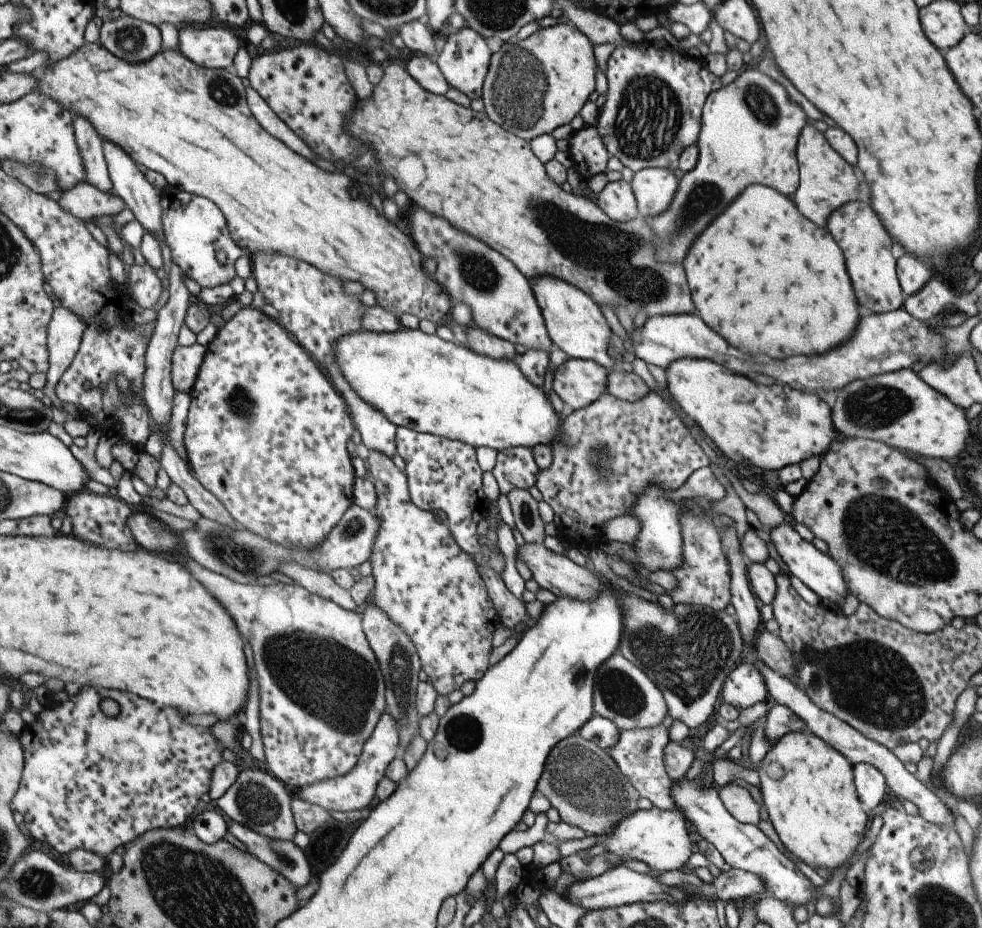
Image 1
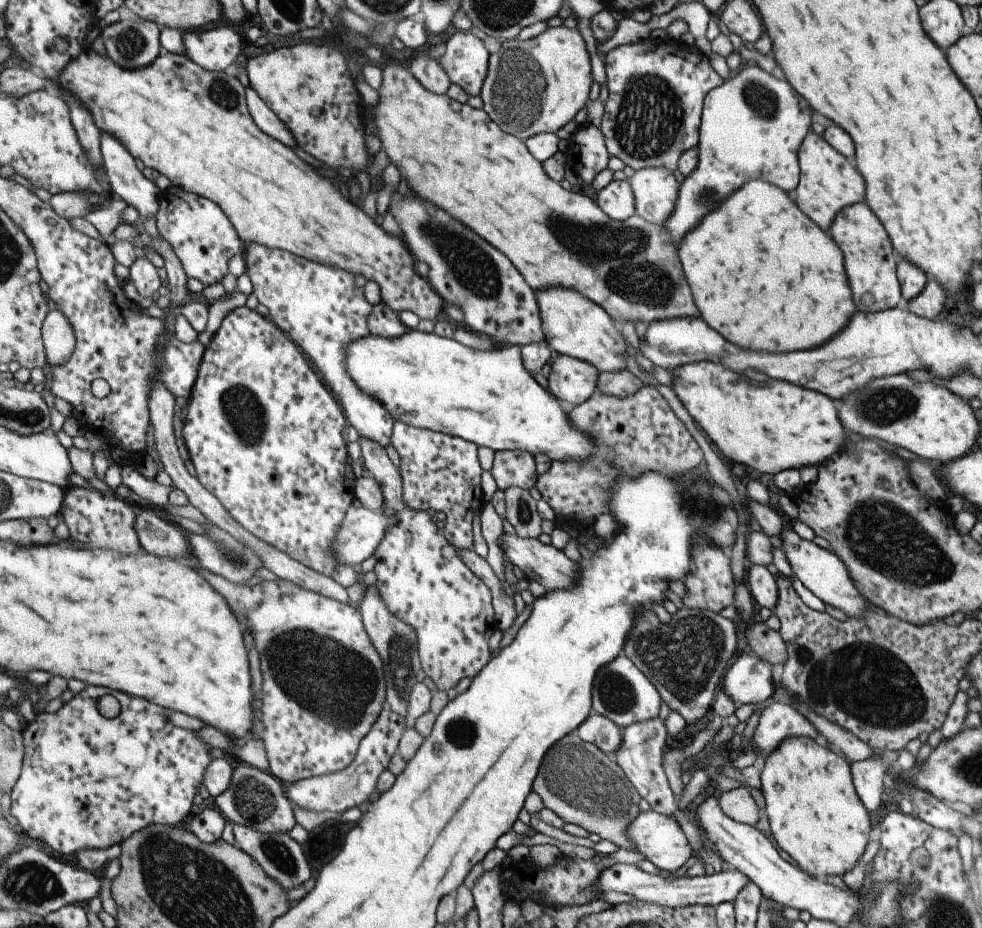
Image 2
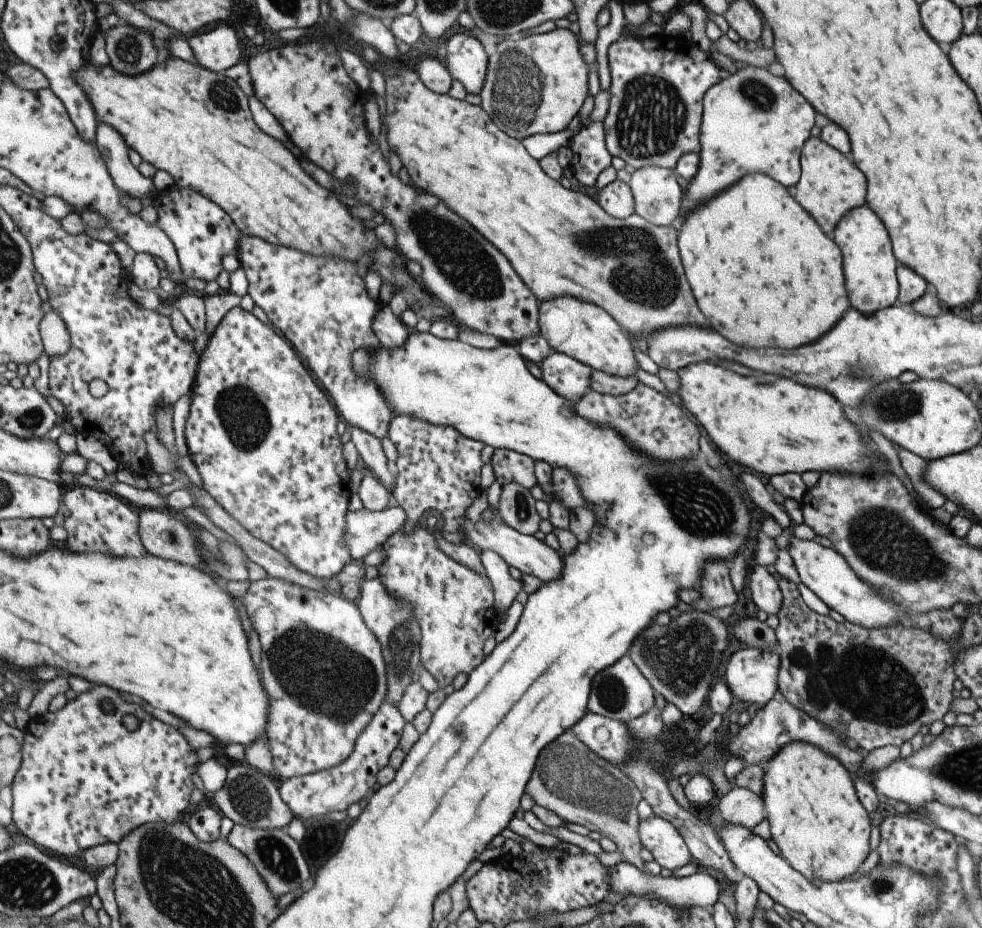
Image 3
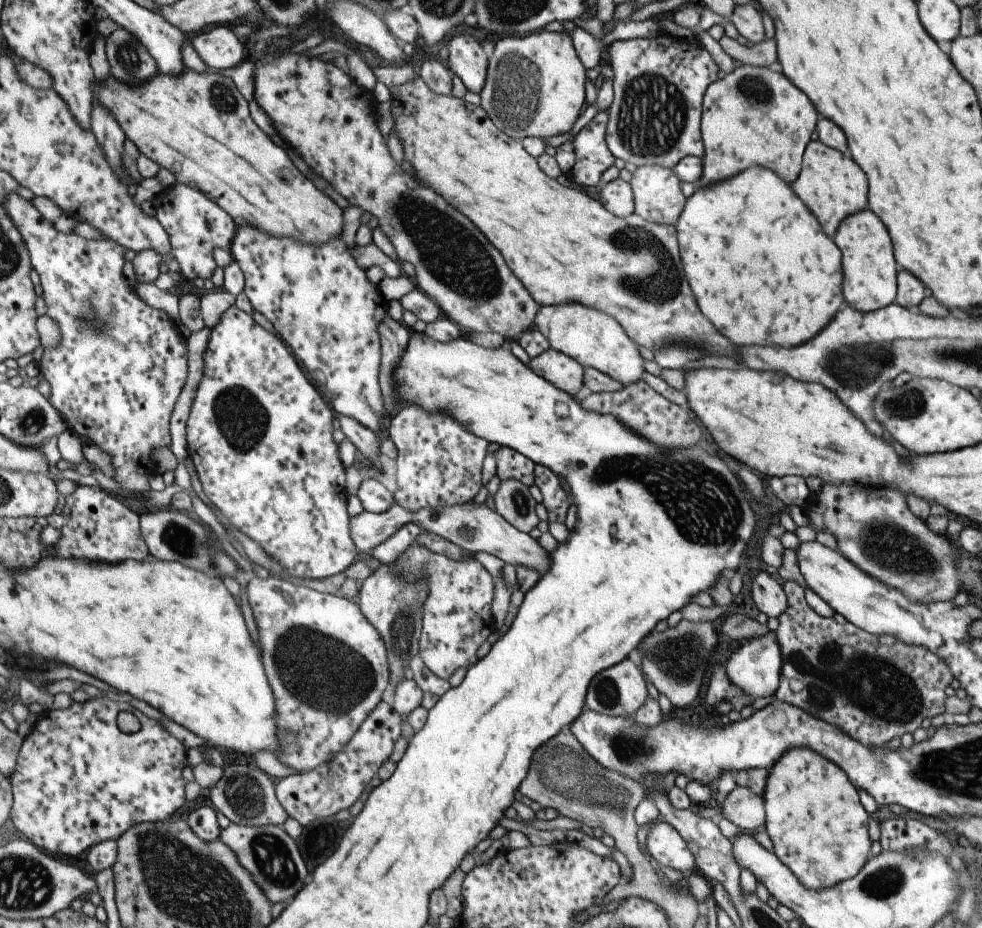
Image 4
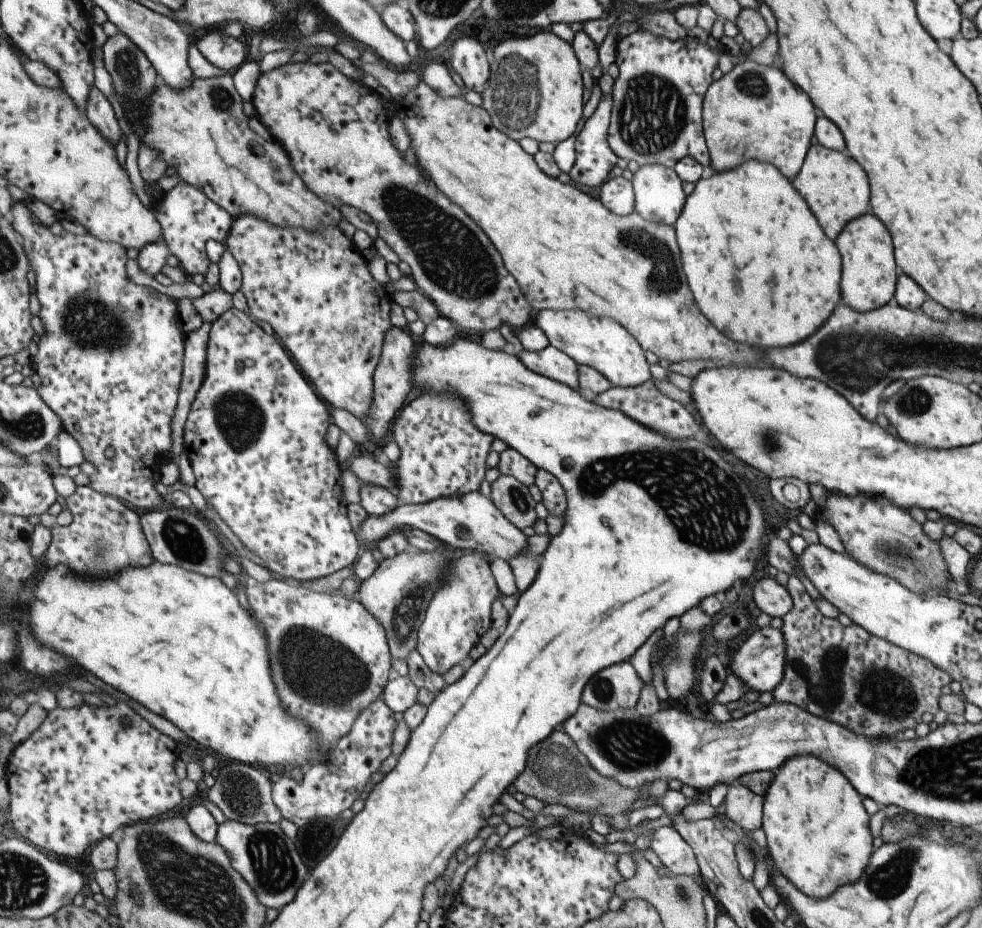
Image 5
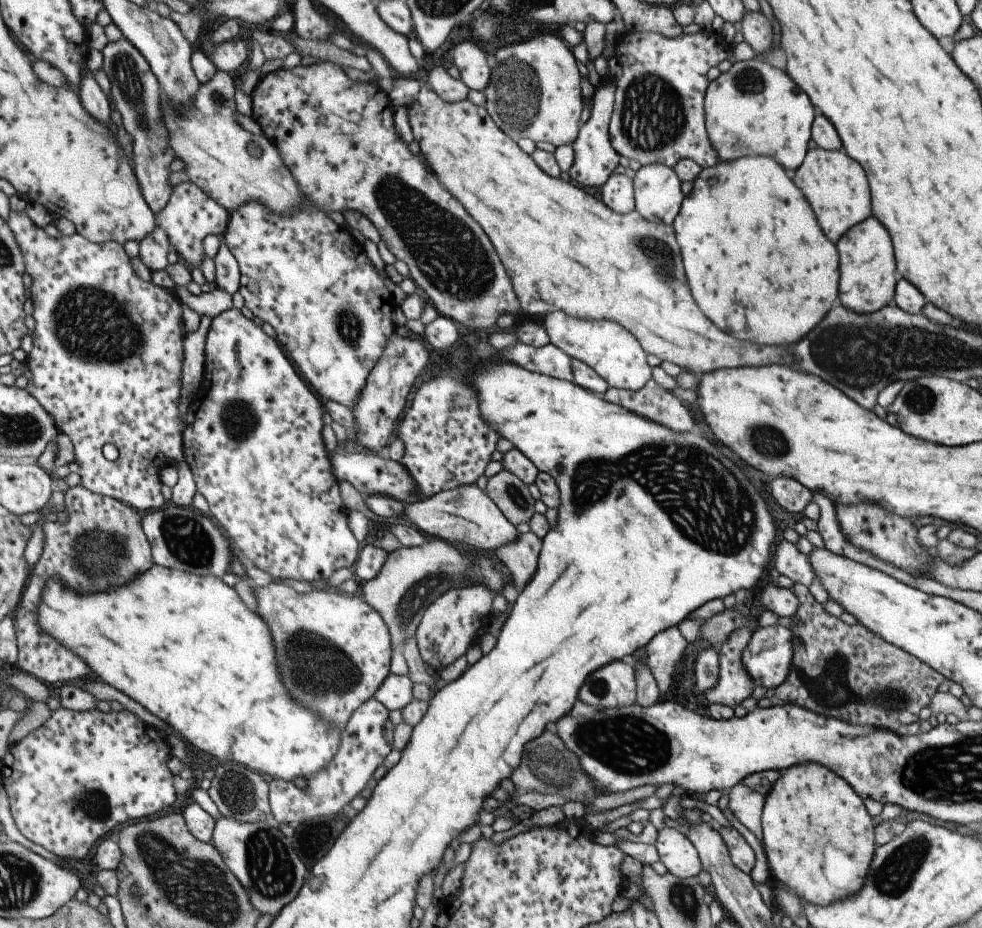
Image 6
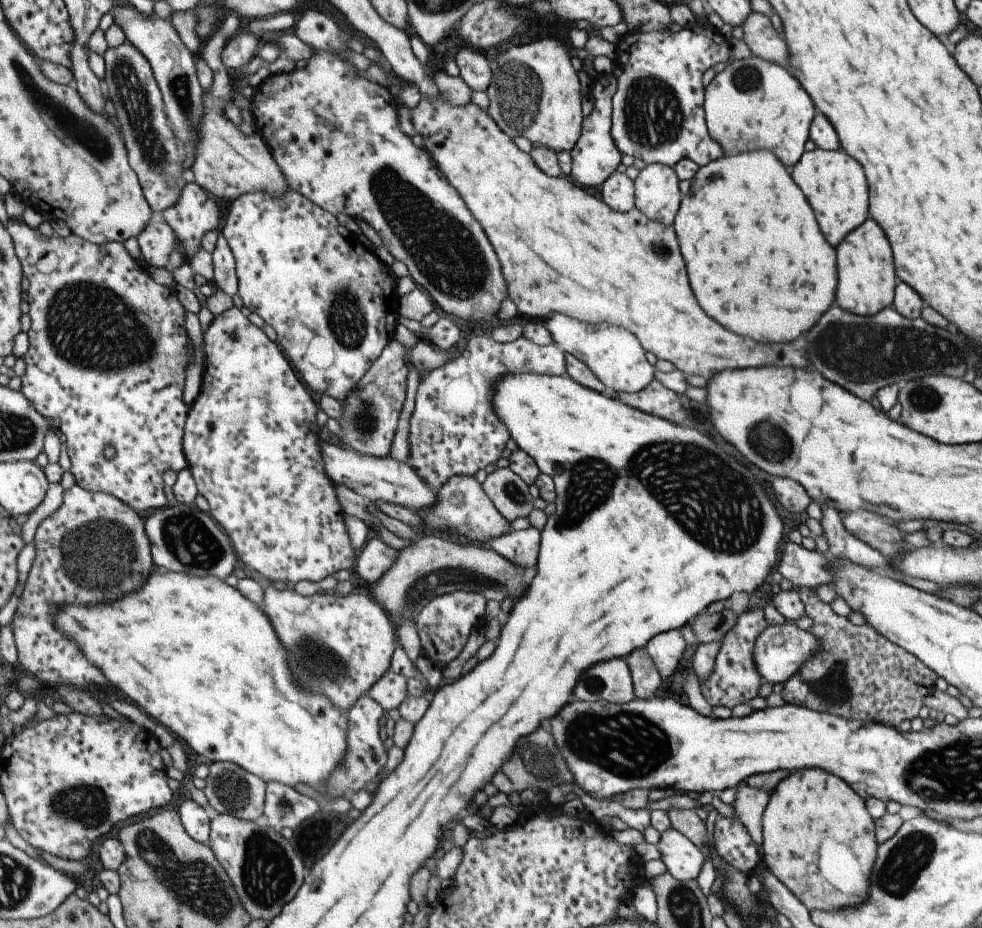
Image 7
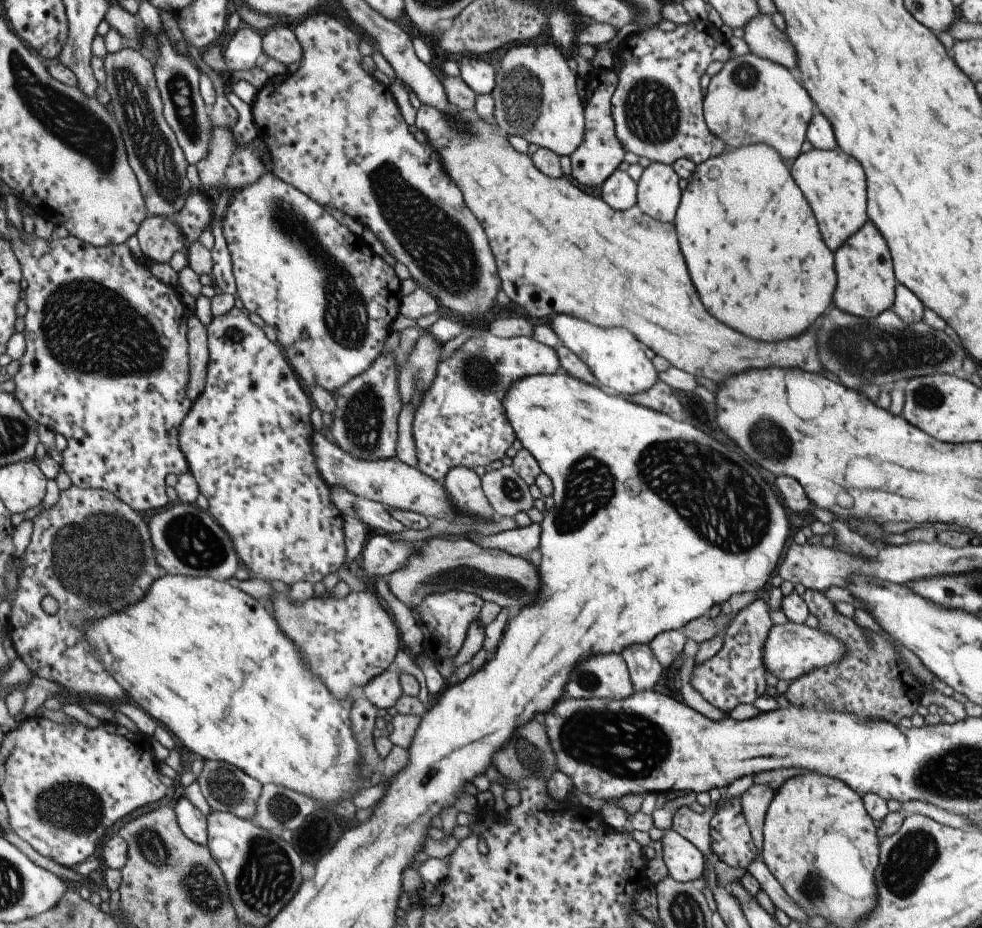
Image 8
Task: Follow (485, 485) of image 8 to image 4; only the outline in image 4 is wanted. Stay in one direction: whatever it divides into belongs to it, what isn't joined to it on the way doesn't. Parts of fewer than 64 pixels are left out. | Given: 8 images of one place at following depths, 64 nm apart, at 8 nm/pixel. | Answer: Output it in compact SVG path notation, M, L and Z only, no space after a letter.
M500 480L499 488L493 496L495 512L521 532L531 532L537 526L538 518L528 486L516 480Z

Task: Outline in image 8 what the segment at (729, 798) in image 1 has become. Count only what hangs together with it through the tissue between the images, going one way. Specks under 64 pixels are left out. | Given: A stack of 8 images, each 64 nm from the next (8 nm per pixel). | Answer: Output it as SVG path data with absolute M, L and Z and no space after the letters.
M752 784L740 794L741 814L757 850L762 848L762 824L773 794L775 791L765 784Z

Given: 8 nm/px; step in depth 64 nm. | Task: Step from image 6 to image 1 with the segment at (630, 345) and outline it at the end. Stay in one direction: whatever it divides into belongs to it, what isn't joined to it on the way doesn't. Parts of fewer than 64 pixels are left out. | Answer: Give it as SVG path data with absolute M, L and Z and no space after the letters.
M538 277L529 284L552 348L557 346L569 359L591 360L605 371L616 368L609 344L612 332L598 305L586 293L552 277Z

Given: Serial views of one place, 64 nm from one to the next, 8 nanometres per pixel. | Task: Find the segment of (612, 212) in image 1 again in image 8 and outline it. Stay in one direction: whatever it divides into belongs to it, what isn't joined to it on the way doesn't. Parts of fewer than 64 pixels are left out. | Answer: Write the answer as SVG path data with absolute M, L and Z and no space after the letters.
M615 169L601 185L600 198L613 210L627 210L635 205L636 183L625 171Z

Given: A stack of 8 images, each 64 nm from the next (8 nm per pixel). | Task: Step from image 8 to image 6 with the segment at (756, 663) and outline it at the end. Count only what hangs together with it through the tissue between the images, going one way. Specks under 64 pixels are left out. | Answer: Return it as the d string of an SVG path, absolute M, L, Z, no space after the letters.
M745 625L737 628L727 636L727 640L717 650L719 678L715 686L703 694L709 705L723 704L733 708L751 696L751 690L755 685L741 666L741 653L745 650L753 632L754 630Z

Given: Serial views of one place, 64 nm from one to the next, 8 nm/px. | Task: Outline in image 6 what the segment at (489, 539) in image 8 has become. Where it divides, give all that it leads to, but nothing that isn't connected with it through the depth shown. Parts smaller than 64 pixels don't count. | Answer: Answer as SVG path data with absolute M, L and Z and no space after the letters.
M531 531L519 533L515 542L503 544L499 546L499 550L493 552L494 556L509 570L509 576L515 588L523 588L535 574L541 541L542 539Z

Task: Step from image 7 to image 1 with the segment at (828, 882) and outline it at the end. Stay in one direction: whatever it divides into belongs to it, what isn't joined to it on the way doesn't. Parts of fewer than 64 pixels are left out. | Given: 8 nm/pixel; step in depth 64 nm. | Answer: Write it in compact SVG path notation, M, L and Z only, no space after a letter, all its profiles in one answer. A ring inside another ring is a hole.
M807 730L785 734L771 746L761 760L758 770L760 783L758 790L763 799L765 813L767 813L765 817L769 819L783 848L811 869L823 868L831 873L839 866L843 866L851 860L851 856L857 852L859 844L867 835L867 810L857 799L852 782L852 766L853 764L849 763L838 751ZM771 764L781 766L783 774L779 780L769 778L767 772Z

